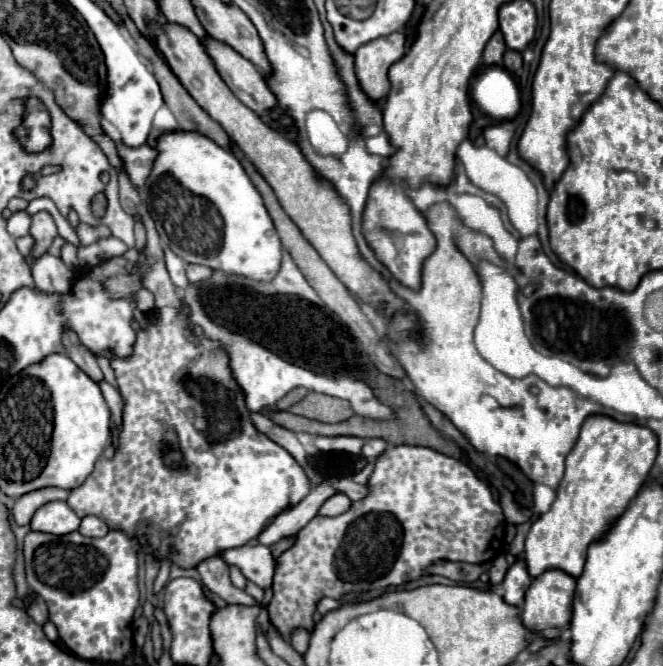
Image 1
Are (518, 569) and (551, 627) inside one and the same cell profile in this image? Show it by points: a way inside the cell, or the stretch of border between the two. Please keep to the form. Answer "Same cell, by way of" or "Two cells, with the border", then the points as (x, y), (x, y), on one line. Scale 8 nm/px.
Two cells, with the border (521, 609), (524, 603), (526, 590), (528, 590), (528, 588), (530, 587), (530, 584), (532, 583), (533, 579)

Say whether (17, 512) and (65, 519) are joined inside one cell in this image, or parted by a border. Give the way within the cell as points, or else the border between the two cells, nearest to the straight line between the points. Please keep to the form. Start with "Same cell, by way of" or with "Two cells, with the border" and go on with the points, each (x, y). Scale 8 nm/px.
Two cells, with the border (29, 524), (32, 516), (40, 506), (53, 501), (66, 501)

